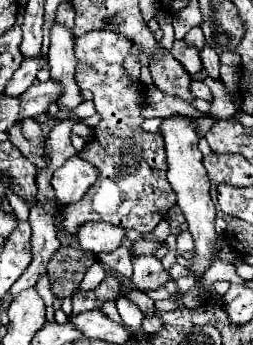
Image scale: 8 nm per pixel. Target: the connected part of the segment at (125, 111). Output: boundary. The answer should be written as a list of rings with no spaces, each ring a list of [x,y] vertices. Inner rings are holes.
[[[91,31],[81,39],[75,39],[77,73],[75,81],[81,89],[93,93],[93,103],[101,121],[93,129],[93,141],[79,153],[97,171],[97,183],[77,203],[71,203],[61,211],[59,229],[65,235],[75,235],[87,221],[107,221],[139,233],[151,233],[155,225],[165,219],[167,211],[177,203],[175,191],[167,181],[165,141],[163,135],[143,131],[143,85],[133,81],[123,67],[131,41],[113,31]]]

